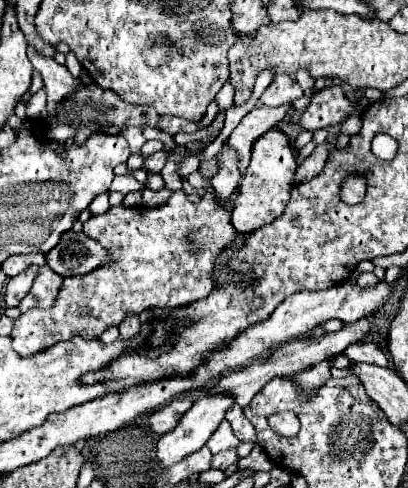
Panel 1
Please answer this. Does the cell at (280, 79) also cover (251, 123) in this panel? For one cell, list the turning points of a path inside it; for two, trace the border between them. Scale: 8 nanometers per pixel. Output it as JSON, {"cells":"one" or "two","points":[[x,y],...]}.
{"cells":"two","points":[[260,105],[267,106],[267,108],[278,108],[278,106],[282,106],[282,104],[286,104],[286,102],[292,102]]}

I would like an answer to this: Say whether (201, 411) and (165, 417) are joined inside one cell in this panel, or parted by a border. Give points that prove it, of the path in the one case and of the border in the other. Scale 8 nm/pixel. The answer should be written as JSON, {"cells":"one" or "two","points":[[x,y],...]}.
{"cells":"two","points":[[159,435],[166,434],[166,432],[169,432],[176,426],[177,421],[191,408],[192,400]]}

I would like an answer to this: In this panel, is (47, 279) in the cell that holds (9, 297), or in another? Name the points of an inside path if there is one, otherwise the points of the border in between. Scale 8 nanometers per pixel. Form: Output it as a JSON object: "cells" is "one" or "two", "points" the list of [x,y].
{"cells":"two","points":[[18,307],[20,305],[20,302],[28,295],[28,292],[30,292],[30,290],[32,289],[36,276],[38,276],[39,274],[39,267]]}

